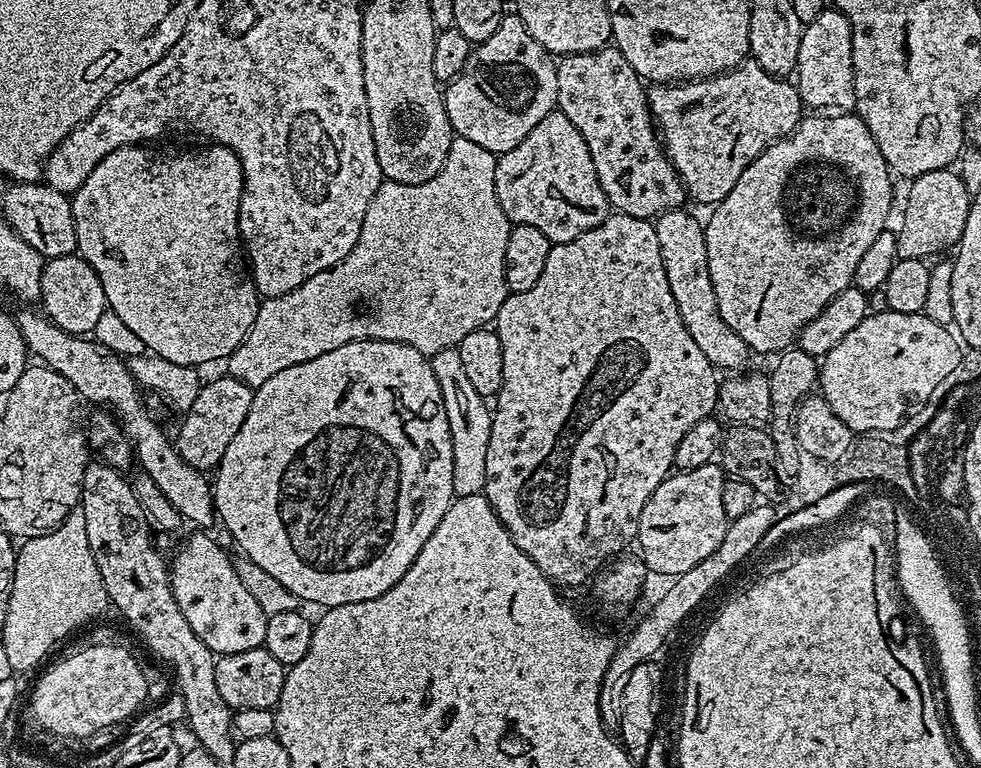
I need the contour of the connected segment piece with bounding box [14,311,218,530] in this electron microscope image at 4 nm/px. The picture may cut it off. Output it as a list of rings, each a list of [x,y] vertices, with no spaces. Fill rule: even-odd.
[[[17,311],[14,316],[29,353],[37,361],[68,378],[79,392],[81,401],[89,400],[90,403],[96,404],[92,406],[116,408],[115,415],[124,435],[131,443],[135,463],[140,463],[139,471],[154,478],[154,486],[158,486],[158,490],[162,490],[162,494],[170,498],[170,506],[178,510],[181,521],[188,523],[189,520],[190,523],[196,524],[192,526],[200,530],[208,530],[212,523],[215,525],[218,517],[213,481],[209,477],[207,480],[204,477],[207,475],[201,469],[190,466],[190,462],[183,460],[173,437],[168,437],[163,426],[150,413],[144,412],[144,404],[140,401],[141,389],[132,377],[127,363],[110,350],[106,350],[106,346],[99,344],[95,338],[73,336],[71,332],[63,332],[47,316],[36,312]]]

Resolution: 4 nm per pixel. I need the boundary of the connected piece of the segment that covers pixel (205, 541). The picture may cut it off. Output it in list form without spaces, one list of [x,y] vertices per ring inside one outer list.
[[[193,531],[193,536],[176,552],[176,557],[170,560],[170,573],[173,596],[178,607],[186,616],[187,622],[194,633],[209,647],[217,657],[230,654],[242,654],[242,650],[254,650],[261,647],[266,638],[266,622],[268,615],[254,602],[250,590],[242,586],[242,578],[238,578],[238,570],[233,557],[228,557],[214,541],[203,531]]]

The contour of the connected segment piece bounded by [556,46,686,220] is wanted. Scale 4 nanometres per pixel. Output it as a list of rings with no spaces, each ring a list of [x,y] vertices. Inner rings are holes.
[[[605,46],[597,52],[561,56],[556,73],[556,108],[582,134],[609,205],[615,211],[643,220],[652,220],[670,208],[681,207],[686,200],[684,183],[668,161],[668,153],[652,123],[645,81],[624,55],[614,46]]]

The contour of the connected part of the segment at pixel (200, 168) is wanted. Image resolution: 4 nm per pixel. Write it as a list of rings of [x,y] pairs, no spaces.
[[[208,142],[205,143],[205,145],[205,148],[196,148],[193,152],[176,152],[173,156],[151,156],[146,150],[147,147],[139,144],[131,144],[125,148],[119,148],[110,154],[106,154],[106,158],[102,158],[102,162],[98,162],[98,166],[94,166],[94,170],[90,170],[90,178],[86,178],[86,182],[82,182],[82,186],[78,186],[78,190],[71,193],[70,196],[72,201],[72,213],[74,214],[74,230],[76,231],[76,252],[90,265],[94,270],[94,274],[98,274],[98,278],[102,282],[102,290],[108,299],[108,308],[114,314],[118,314],[118,318],[122,318],[122,322],[126,322],[126,326],[130,326],[130,330],[134,330],[134,334],[138,334],[138,338],[142,338],[145,349],[147,349],[151,355],[166,358],[166,362],[178,362],[187,368],[201,366],[200,364],[208,364],[211,360],[220,360],[220,362],[227,361],[228,355],[239,346],[242,342],[242,338],[246,338],[250,326],[254,326],[254,318],[258,318],[258,310],[260,309],[261,301],[261,297],[256,291],[256,281],[252,279],[249,269],[242,259],[242,241],[240,239],[240,199],[242,198],[242,190],[244,189],[242,162],[236,157],[234,150],[230,150],[225,144]]]

